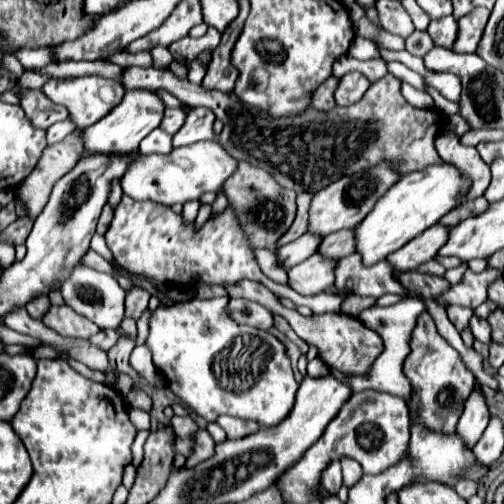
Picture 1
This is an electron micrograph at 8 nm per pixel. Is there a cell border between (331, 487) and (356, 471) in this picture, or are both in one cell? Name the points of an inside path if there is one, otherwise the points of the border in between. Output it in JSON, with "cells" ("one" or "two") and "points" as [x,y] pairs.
{"cells":"two","points":[[340,461],[341,471],[343,474],[343,484]]}

